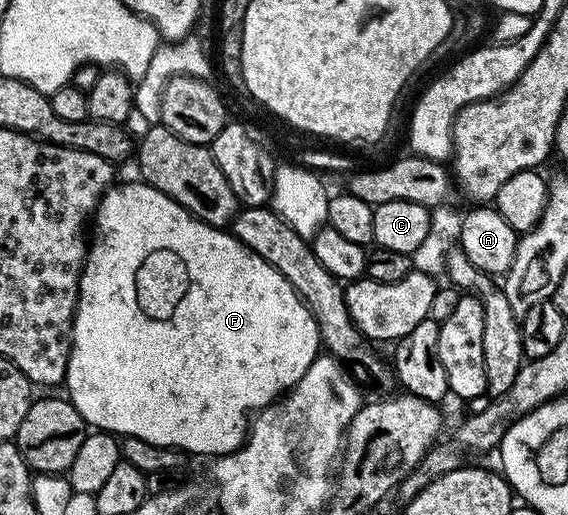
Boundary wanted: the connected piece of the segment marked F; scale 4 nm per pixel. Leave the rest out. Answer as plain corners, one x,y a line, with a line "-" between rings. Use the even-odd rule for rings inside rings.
145,182
137,183
115,183
102,195
102,200
98,203
98,211
92,217
92,239
86,249
86,261
82,263
82,273
78,279
78,305
74,311
74,329
70,331
70,357
66,367
64,388
70,391
67,392
68,399
76,406
80,415
86,419
86,423
91,429
113,432
122,438
135,436
138,439
143,439
146,443
152,443
158,447
181,449
187,454
195,452
198,456
210,456
209,458
227,456
228,453
235,452
246,441
248,429
251,427
252,417
255,413
261,412
263,408
267,408
269,404
274,403
283,394
289,392
296,382
300,382
300,378
306,373
308,366
312,366
314,359
320,355
318,327
312,318
312,314
307,310
306,303
298,296
296,289
287,282
284,274
280,274
268,262
264,262
264,258
260,258
260,254
248,250
248,246
244,246
234,237
233,231
214,228
211,224
206,224
200,218
193,216
187,208
180,206
180,202
168,198
168,194
156,190

